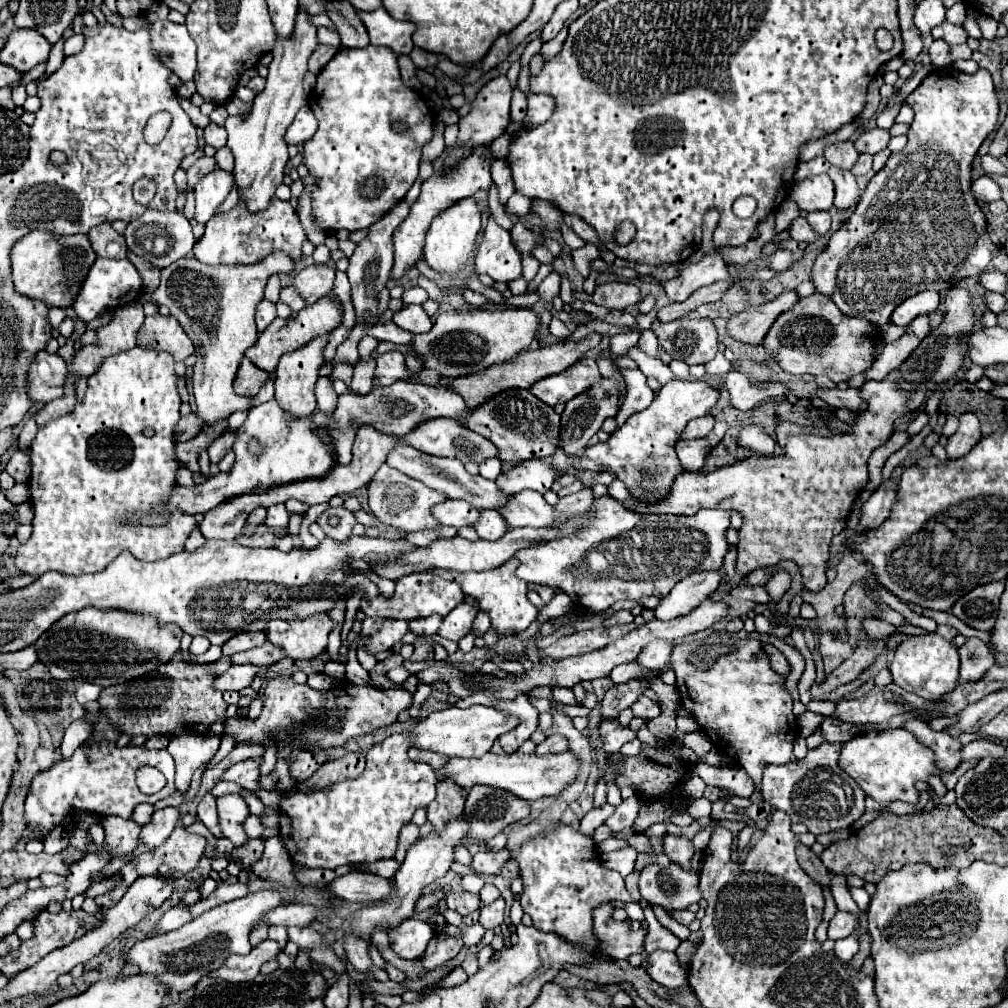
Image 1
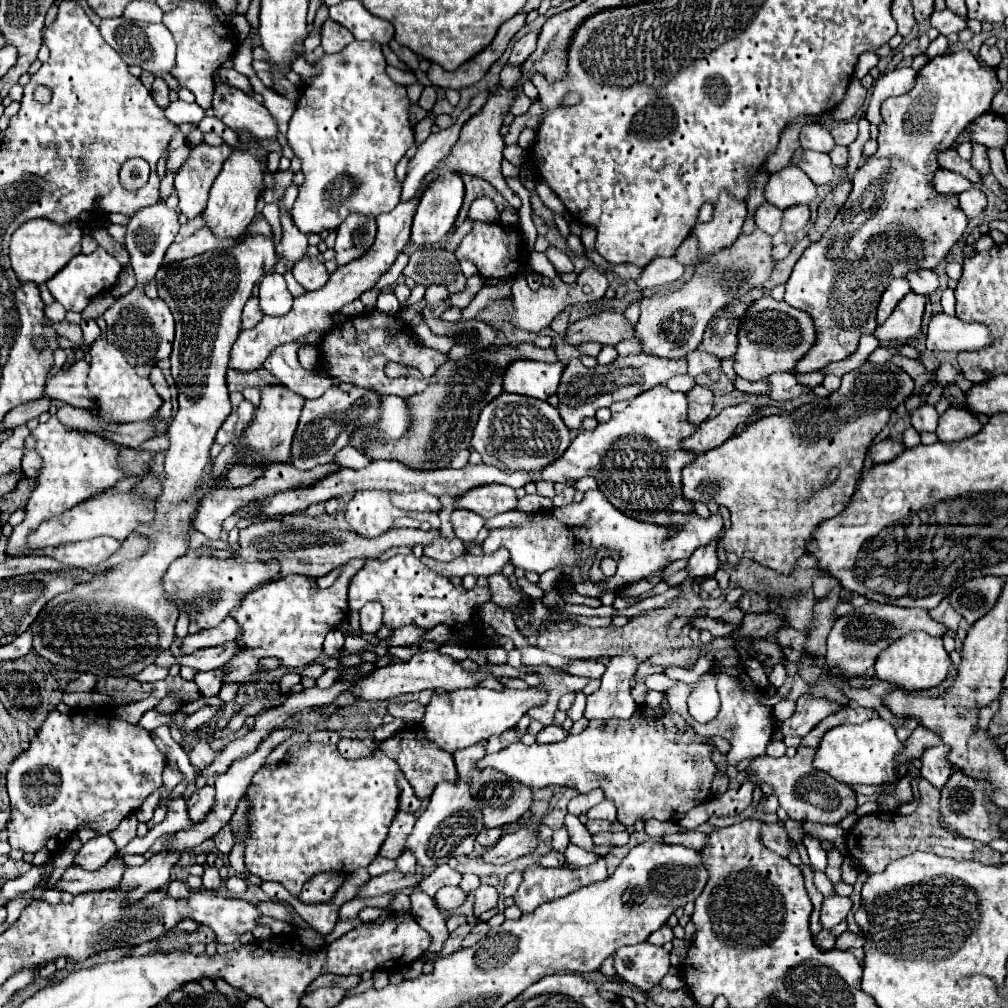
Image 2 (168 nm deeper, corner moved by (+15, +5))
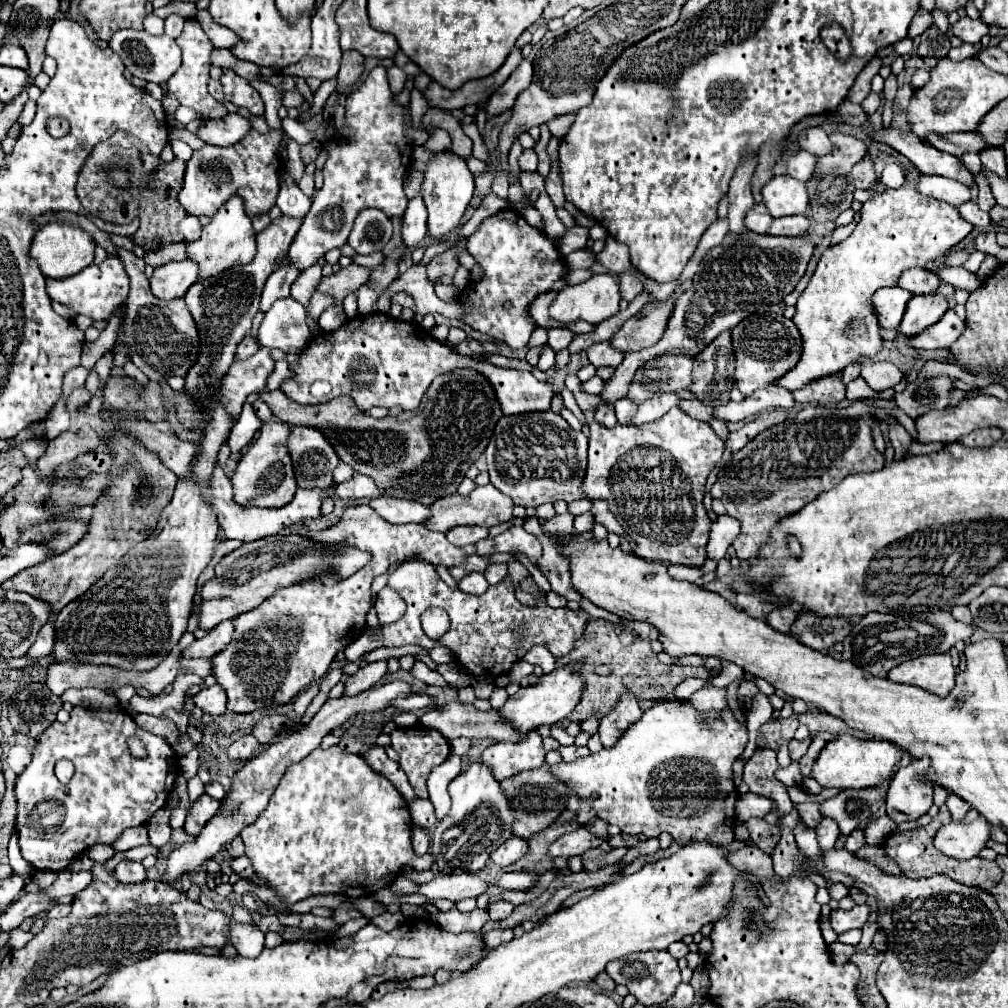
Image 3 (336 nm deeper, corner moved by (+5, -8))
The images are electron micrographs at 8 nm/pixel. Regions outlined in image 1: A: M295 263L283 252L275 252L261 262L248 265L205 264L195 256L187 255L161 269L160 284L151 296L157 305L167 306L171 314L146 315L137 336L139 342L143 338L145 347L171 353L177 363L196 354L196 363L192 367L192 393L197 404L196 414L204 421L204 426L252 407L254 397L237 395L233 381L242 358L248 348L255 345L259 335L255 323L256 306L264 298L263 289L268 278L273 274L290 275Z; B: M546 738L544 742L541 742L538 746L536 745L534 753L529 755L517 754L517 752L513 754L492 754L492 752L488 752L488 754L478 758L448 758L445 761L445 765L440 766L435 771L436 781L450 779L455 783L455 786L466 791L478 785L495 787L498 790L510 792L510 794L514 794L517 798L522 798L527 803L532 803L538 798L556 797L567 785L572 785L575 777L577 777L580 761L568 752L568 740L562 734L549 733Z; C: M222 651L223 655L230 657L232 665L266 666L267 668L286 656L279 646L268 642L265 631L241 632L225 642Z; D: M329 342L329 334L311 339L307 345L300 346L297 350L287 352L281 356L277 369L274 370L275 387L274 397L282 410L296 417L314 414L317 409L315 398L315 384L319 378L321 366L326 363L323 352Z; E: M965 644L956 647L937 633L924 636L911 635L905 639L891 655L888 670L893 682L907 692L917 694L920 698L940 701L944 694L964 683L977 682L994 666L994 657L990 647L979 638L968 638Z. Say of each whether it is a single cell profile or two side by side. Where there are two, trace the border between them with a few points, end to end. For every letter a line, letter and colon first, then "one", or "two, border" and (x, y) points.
A: two, border (170, 315), (178, 322), (192, 342), (195, 352)
B: two, border (567, 751), (545, 753), (543, 755), (533, 753)
C: two, border (267, 641), (248, 649), (229, 656)
D: one
E: two, border (957, 647), (959, 670), (955, 682), (956, 686)

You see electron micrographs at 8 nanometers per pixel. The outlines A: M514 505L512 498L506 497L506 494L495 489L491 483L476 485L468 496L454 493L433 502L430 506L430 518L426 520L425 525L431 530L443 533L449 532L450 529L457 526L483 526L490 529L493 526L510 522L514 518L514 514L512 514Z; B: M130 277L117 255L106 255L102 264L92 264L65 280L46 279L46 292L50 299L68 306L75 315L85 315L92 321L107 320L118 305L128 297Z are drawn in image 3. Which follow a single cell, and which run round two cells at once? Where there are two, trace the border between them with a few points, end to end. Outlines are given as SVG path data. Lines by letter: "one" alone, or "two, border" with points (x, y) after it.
A: one
B: one

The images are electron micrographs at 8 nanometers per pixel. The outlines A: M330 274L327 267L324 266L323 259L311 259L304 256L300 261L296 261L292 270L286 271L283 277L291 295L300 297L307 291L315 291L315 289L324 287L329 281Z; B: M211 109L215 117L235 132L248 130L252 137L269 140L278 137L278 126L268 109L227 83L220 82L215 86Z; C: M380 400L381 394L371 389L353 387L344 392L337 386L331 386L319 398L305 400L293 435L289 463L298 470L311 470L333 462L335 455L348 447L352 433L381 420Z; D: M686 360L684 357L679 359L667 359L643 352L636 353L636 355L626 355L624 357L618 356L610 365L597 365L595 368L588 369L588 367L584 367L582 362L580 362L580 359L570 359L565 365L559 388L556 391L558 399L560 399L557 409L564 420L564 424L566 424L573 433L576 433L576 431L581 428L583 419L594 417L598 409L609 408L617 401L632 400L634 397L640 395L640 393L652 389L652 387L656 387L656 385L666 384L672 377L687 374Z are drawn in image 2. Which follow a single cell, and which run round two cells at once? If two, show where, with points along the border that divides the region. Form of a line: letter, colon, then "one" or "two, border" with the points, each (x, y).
A: two, border (291, 271), (291, 274), (306, 291)
B: one
C: one
D: one

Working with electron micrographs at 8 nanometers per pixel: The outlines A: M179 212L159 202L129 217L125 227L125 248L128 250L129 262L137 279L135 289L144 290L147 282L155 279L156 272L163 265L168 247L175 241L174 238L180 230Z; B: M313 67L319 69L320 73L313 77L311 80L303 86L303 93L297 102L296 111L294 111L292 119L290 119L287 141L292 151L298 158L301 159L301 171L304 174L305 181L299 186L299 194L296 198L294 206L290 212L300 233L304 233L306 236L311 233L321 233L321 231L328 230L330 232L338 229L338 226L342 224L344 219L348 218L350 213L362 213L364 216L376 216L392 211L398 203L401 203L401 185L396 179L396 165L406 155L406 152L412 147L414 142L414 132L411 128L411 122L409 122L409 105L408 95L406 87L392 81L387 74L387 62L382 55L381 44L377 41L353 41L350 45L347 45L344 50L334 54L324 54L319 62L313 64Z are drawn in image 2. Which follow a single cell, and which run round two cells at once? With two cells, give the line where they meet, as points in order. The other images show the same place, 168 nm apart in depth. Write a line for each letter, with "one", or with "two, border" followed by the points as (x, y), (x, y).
A: one
B: one

